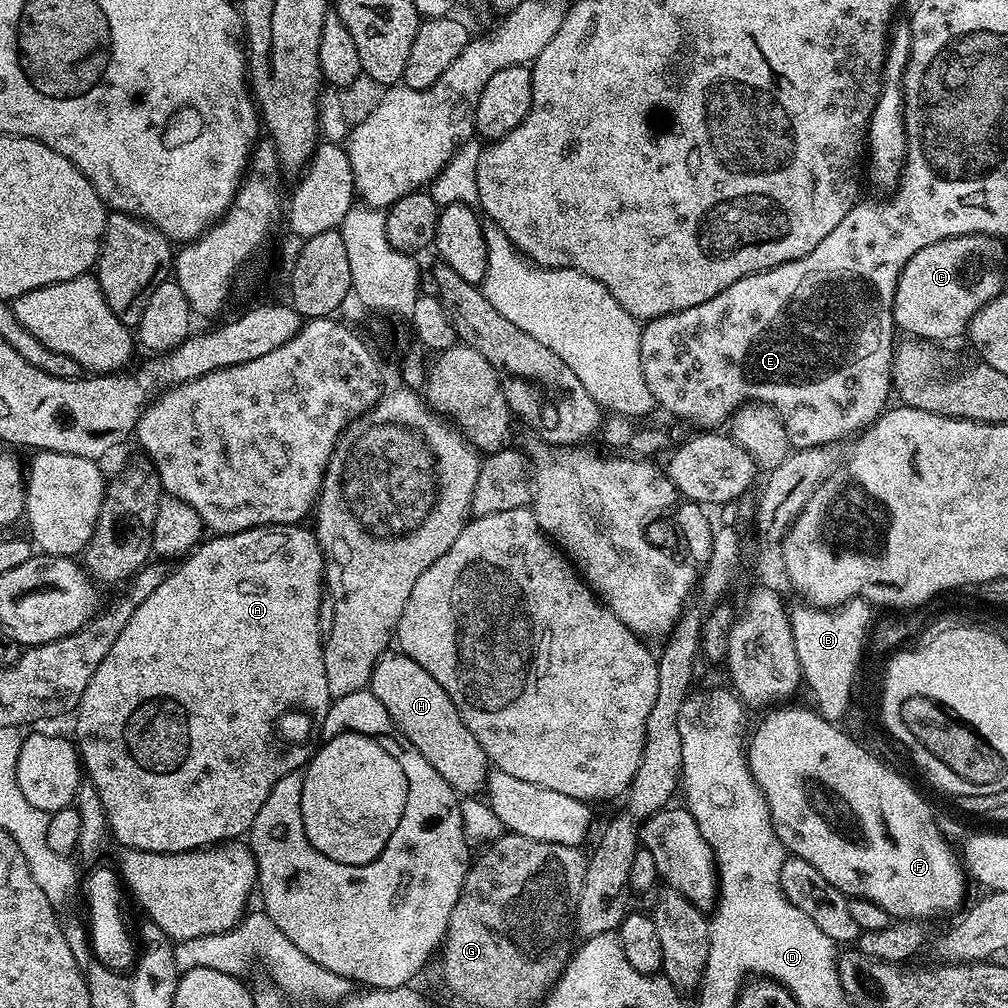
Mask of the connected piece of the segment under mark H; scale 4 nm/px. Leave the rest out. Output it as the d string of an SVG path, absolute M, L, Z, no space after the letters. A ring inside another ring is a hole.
M399 650L381 656L372 671L370 696L456 793L480 794L485 791L490 775L488 757L484 755L478 738L474 738L466 722L462 722L450 694L446 694L446 690L442 690L442 686L418 666L418 662Z

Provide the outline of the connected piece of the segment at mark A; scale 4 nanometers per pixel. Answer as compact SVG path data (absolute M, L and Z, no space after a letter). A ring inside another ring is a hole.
M303 523L267 524L261 528L251 528L250 530L242 530L241 532L213 535L212 538L216 541L216 568L212 568L212 543L208 539L205 539L203 543L197 547L196 551L189 552L187 556L183 557L183 559L181 559L179 563L177 563L175 567L169 571L168 577L162 582L162 586L158 586L158 590L154 590L154 594L150 594L150 598L139 601L139 603L131 609L129 620L126 622L125 628L121 630L120 634L118 634L117 640L112 646L110 646L109 653L102 658L101 664L96 670L94 670L93 677L90 678L90 682L86 686L85 692L81 695L80 703L74 712L74 717L76 716L76 719L74 719L74 726L79 728L81 736L78 743L79 758L80 760L85 758L85 756L88 756L88 752L108 752L108 756L112 756L112 748L116 748L116 756L112 756L112 760L88 760L82 764L83 771L86 773L90 768L116 768L116 764L124 764L124 768L128 768L128 772L89 772L87 774L96 777L97 783L103 784L105 792L109 793L108 797L105 799L105 803L109 804L107 812L113 815L112 821L109 822L110 832L113 832L113 834L116 835L122 843L126 844L124 846L127 849L138 852L191 852L193 848L215 846L221 842L227 842L243 837L243 832L245 835L245 833L251 829L254 818L258 814L258 810L262 810L260 802L264 800L264 796L267 796L267 793L274 790L274 786L279 780L281 780L282 777L284 777L284 775L288 772L295 772L300 768L298 764L297 751L278 746L273 741L272 700L276 702L276 706L278 706L278 702L282 702L282 704L284 704L284 706L282 706L282 710L287 707L287 703L297 702L308 705L312 702L310 692L315 693L322 686L328 685L328 679L326 678L326 662L324 661L324 646L320 635L320 627L318 626L318 618L320 617L320 609L322 607L320 596L322 600L322 593L326 588L326 581L324 579L324 551L322 551L320 544L316 540L315 531L313 531L311 527L304 527L305 525ZM262 688L266 688L266 690L270 692L270 710L268 710L268 704L266 704L266 712L264 712L264 716L262 716L262 712L254 714L254 716L260 716L260 722L258 722L258 724L254 724L254 726L252 726L252 730L250 730L250 728L242 728L242 726L246 726L246 724L248 724L248 722L246 722L246 718L250 720L252 712L250 712L250 710L242 710L242 706L240 706L238 702L242 702L242 700L246 700L246 702L248 702L248 700L254 700L254 698L252 698L252 696L254 696L254 690L256 690L256 694L260 694L260 692L262 692Z

